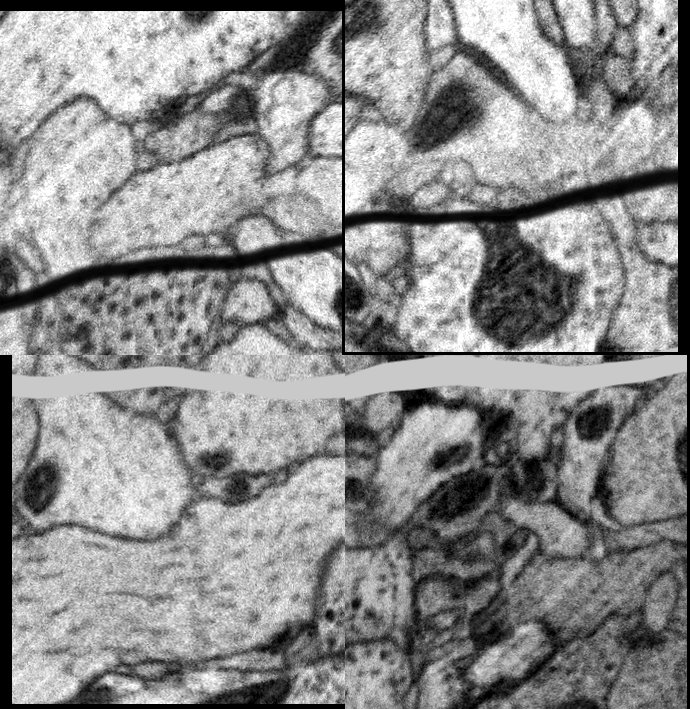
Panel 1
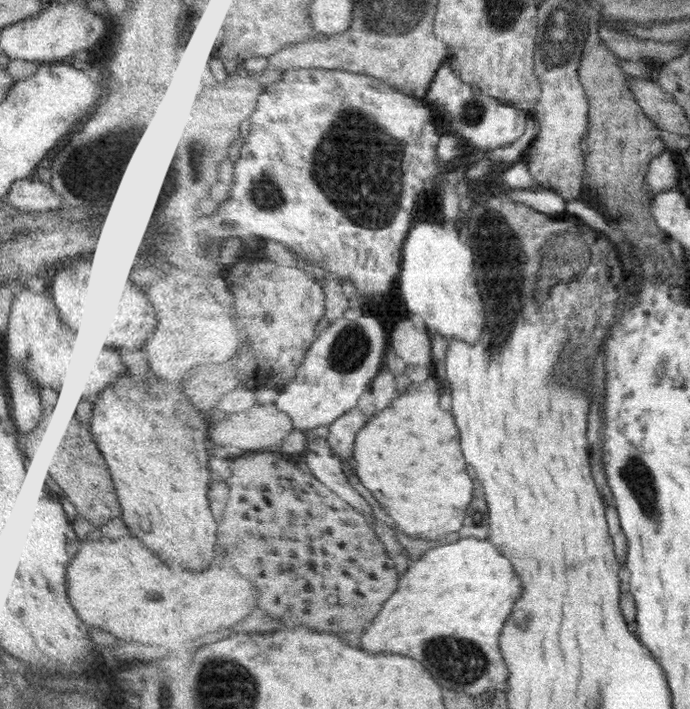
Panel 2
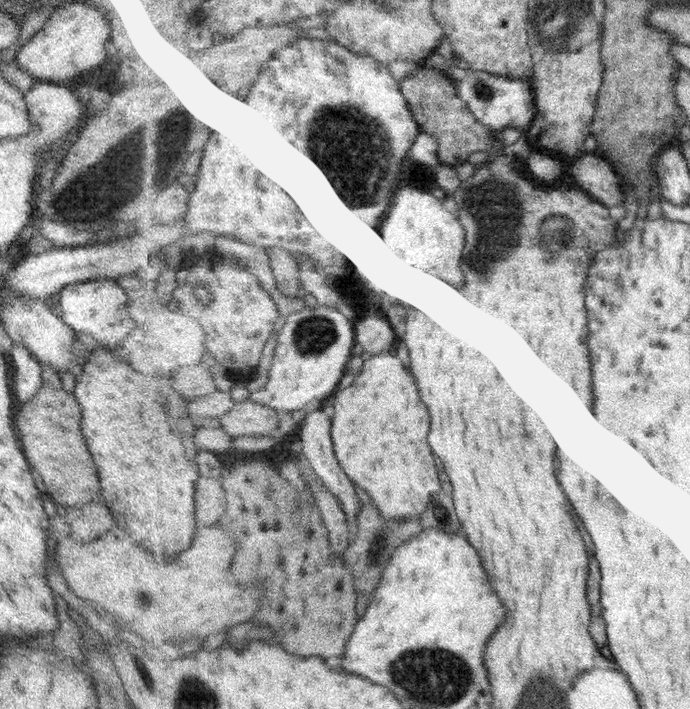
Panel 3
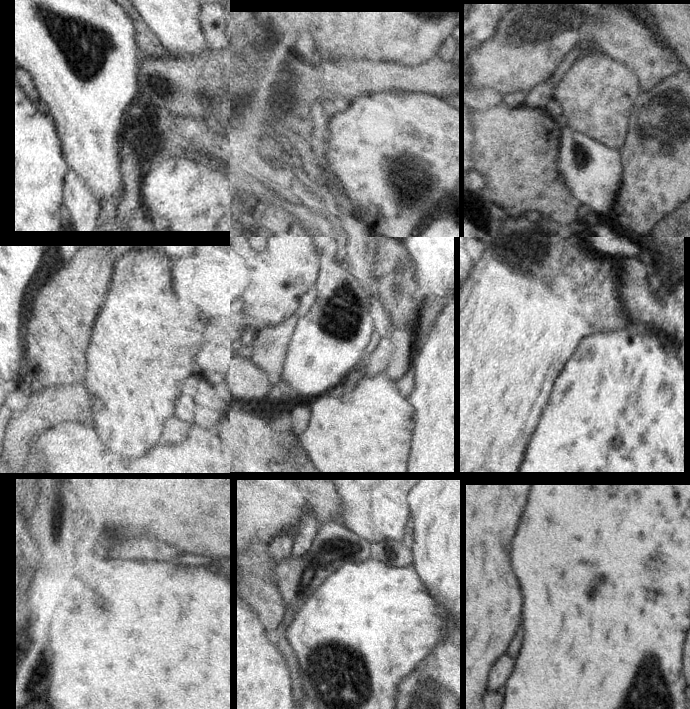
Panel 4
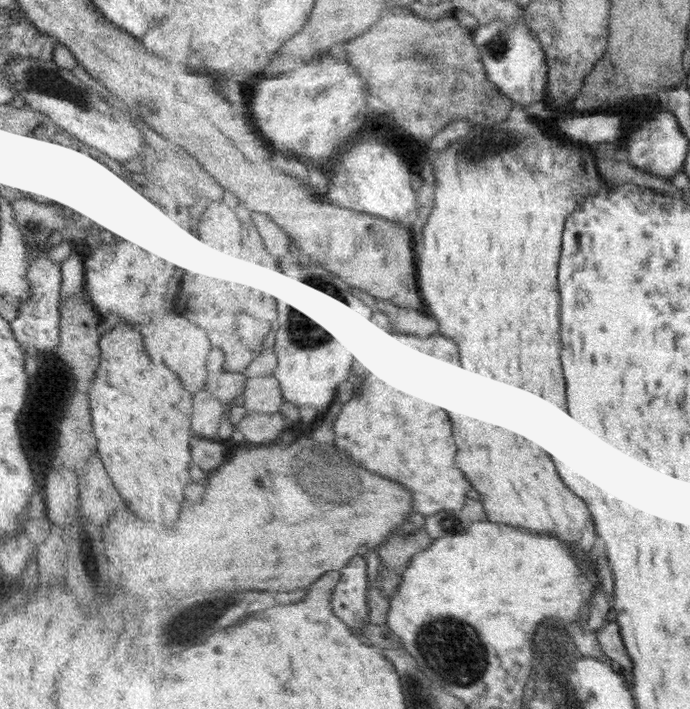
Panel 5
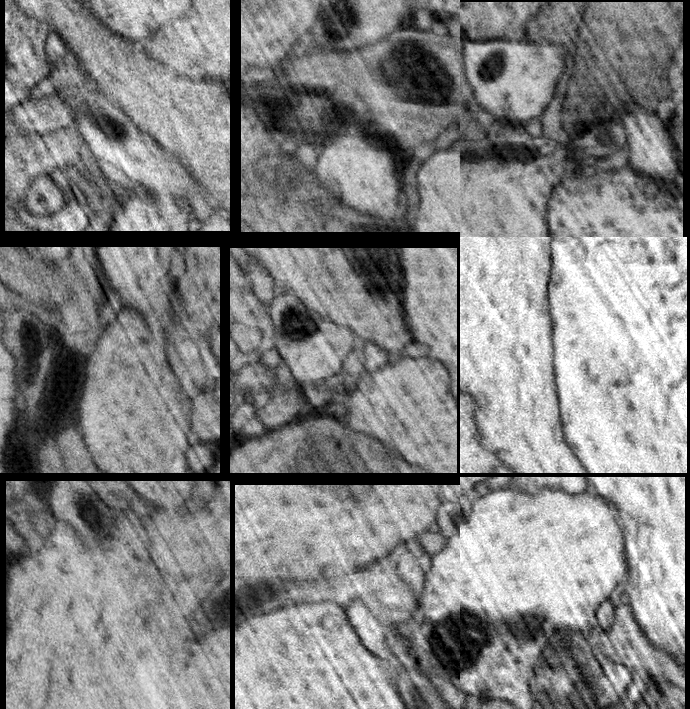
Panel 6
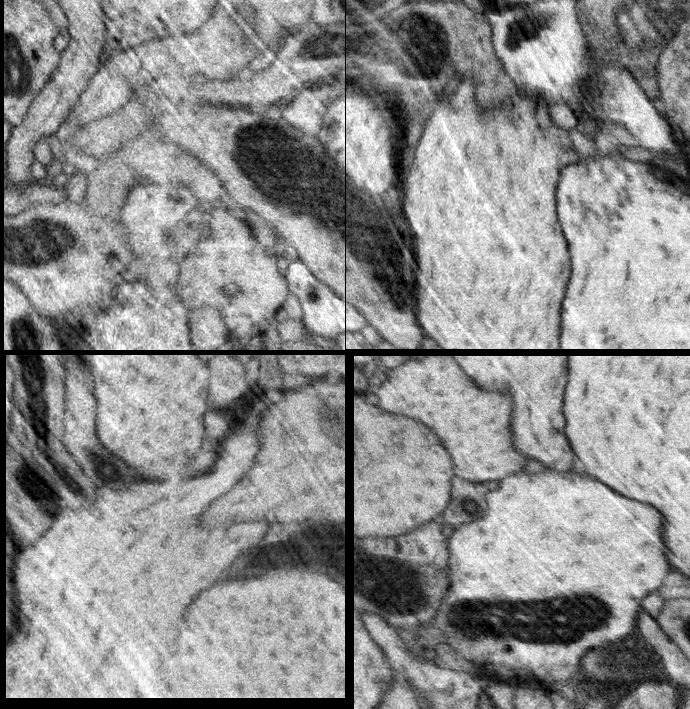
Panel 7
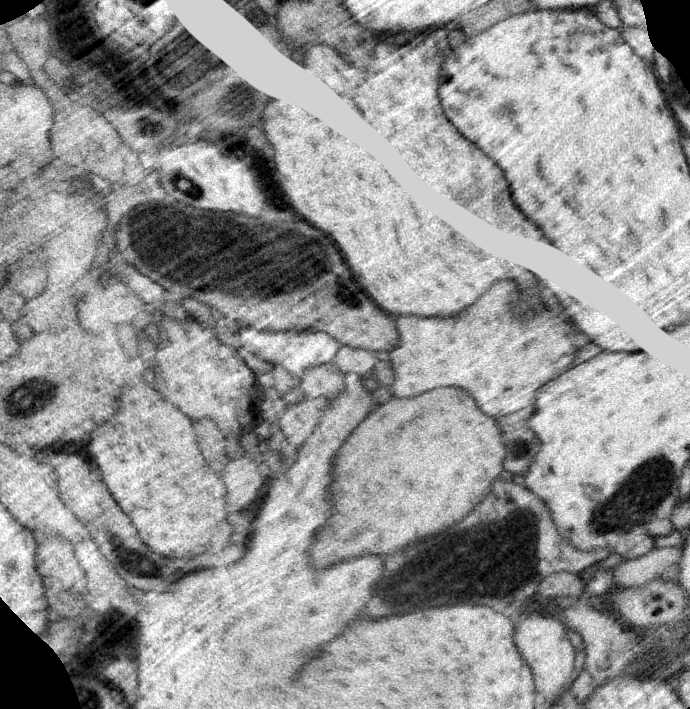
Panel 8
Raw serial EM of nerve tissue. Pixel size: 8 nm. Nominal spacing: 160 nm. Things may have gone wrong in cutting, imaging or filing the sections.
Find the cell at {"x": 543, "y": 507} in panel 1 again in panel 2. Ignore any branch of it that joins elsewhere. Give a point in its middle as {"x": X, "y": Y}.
{"x": 563, "y": 32}

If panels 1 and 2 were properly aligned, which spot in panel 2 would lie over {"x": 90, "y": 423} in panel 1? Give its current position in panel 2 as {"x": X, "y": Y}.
{"x": 401, "y": 615}

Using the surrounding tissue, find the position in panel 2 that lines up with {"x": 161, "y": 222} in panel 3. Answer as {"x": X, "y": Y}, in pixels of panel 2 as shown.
{"x": 205, "y": 213}

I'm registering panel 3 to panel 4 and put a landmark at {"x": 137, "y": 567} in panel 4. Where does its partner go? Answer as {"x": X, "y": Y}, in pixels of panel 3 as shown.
{"x": 207, "y": 652}

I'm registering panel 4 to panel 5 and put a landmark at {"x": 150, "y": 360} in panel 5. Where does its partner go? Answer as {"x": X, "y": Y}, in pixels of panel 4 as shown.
{"x": 179, "y": 287}

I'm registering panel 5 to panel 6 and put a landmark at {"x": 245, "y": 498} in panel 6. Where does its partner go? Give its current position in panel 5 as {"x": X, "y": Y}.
{"x": 229, "y": 498}

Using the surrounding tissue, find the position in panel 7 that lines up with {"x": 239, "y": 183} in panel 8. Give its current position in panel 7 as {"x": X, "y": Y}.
{"x": 370, "y": 136}

